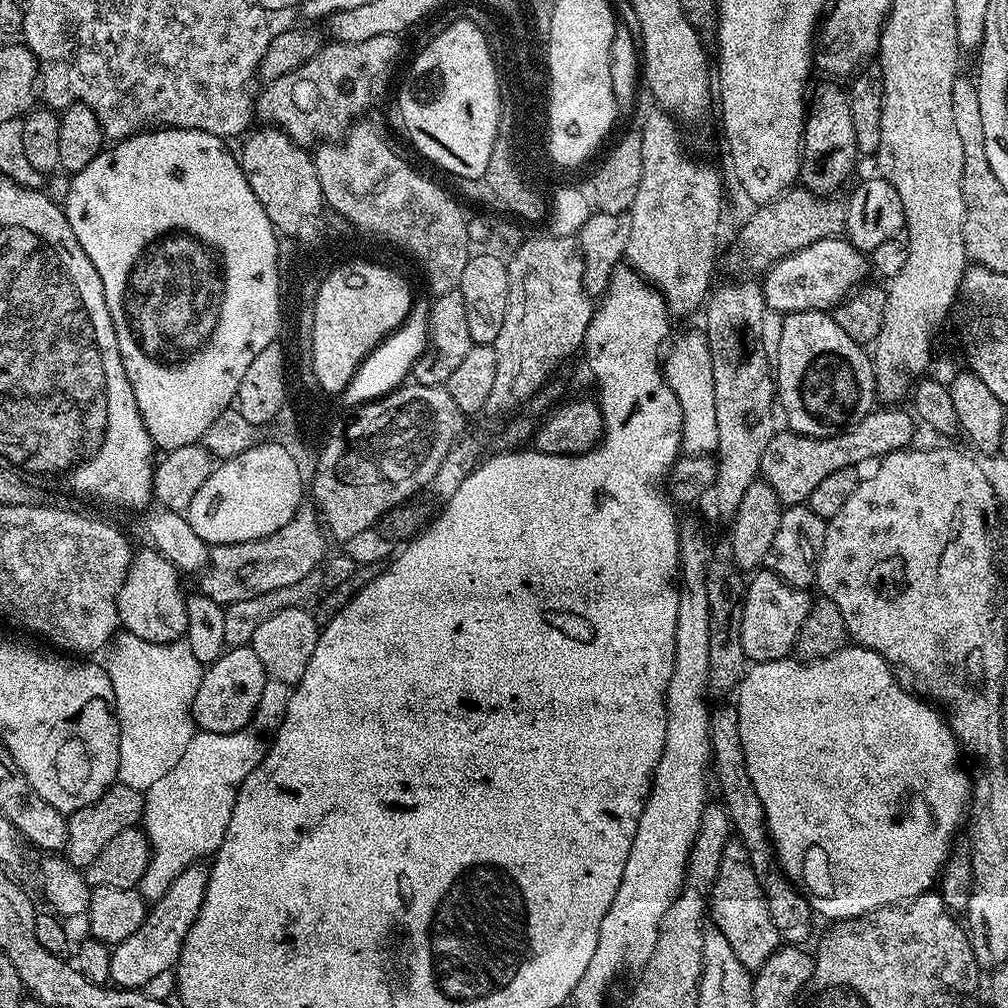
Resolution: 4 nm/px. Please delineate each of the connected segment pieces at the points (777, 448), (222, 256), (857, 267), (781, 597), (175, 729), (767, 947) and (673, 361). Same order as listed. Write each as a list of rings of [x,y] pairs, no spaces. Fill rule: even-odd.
[[[900,406],[880,407],[868,412],[859,424],[836,436],[803,436],[791,430],[777,431],[770,446],[766,446],[766,454],[762,454],[760,476],[773,488],[781,505],[805,503],[814,486],[818,486],[826,474],[834,474],[834,470],[854,468],[863,465],[863,460],[875,461],[887,456],[889,452],[909,447],[915,441],[912,439],[918,427],[913,413],[908,410],[903,412]]]
[[[160,126],[155,130],[138,132],[135,136],[129,136],[128,139],[113,143],[99,151],[88,166],[71,177],[70,180],[72,181],[68,184],[68,193],[65,194],[64,200],[62,199],[64,217],[70,222],[70,226],[74,230],[74,238],[78,238],[82,250],[86,250],[86,258],[90,258],[90,262],[94,262],[94,270],[98,270],[98,278],[102,278],[102,290],[106,294],[106,306],[110,310],[110,318],[114,322],[114,334],[118,338],[118,354],[122,358],[122,366],[126,370],[126,378],[130,378],[130,386],[134,390],[134,398],[138,402],[142,422],[150,434],[153,445],[160,450],[171,450],[178,446],[190,446],[203,441],[206,430],[210,430],[210,422],[214,422],[214,418],[218,418],[218,414],[222,414],[235,401],[236,391],[242,382],[242,374],[246,374],[246,366],[250,366],[250,362],[254,362],[254,358],[258,358],[258,354],[262,354],[262,350],[266,350],[266,346],[277,343],[279,337],[276,335],[280,332],[282,297],[276,293],[276,258],[282,254],[282,250],[272,248],[272,232],[268,228],[270,221],[264,217],[265,212],[260,212],[261,204],[256,204],[254,190],[250,190],[250,182],[246,182],[244,171],[240,169],[239,159],[234,155],[233,149],[231,152],[224,144],[227,143],[221,137],[193,128],[165,128]]]
[[[831,236],[825,240],[814,242],[794,254],[784,256],[773,268],[769,268],[762,277],[762,287],[764,290],[764,303],[769,309],[772,308],[779,314],[789,312],[828,312],[835,309],[837,304],[848,299],[853,292],[857,291],[865,283],[869,272],[870,260],[865,253],[858,251],[846,238]]]
[[[760,570],[747,581],[742,610],[742,650],[749,661],[761,664],[783,660],[796,647],[796,635],[810,610],[812,600],[802,588],[787,584],[778,574]]]
[[[120,634],[115,637],[111,648],[106,667],[114,686],[116,716],[120,720],[120,765],[116,775],[119,783],[145,793],[150,786],[154,786],[154,782],[158,782],[158,778],[170,774],[170,769],[177,764],[178,758],[182,758],[182,750],[186,750],[190,742],[194,731],[192,703],[194,694],[198,694],[205,669],[183,639],[159,644],[146,642],[131,634]]]
[[[730,838],[722,850],[722,862],[716,871],[716,883],[710,889],[710,920],[730,942],[738,960],[750,970],[758,970],[767,962],[782,941],[770,918],[770,906],[764,897],[761,877],[756,876],[754,858],[739,838]]]
[[[703,331],[688,332],[662,360],[662,371],[670,390],[682,406],[680,443],[688,454],[712,454],[718,442],[718,418],[714,418],[714,386],[712,385],[712,351]]]

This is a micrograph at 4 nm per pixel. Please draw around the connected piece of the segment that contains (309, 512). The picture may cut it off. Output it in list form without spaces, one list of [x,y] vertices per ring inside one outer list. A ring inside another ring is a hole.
[[[301,506],[294,518],[282,526],[282,530],[274,530],[274,534],[266,538],[215,545],[211,549],[207,566],[199,573],[198,592],[227,606],[239,600],[254,598],[258,594],[266,594],[270,590],[278,590],[282,586],[294,586],[294,582],[306,578],[306,574],[317,571],[323,565],[326,559],[324,540],[326,529],[317,509]]]

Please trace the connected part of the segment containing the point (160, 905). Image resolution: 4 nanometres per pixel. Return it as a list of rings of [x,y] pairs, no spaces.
[[[203,863],[191,864],[182,870],[182,874],[178,874],[178,878],[170,884],[170,890],[166,890],[166,894],[162,894],[162,898],[147,909],[142,926],[138,926],[130,938],[111,949],[110,974],[115,987],[140,990],[150,982],[150,978],[175,969],[184,938],[200,913],[207,881],[208,868]]]

